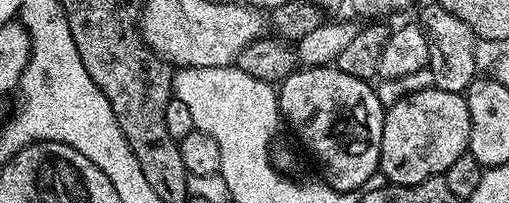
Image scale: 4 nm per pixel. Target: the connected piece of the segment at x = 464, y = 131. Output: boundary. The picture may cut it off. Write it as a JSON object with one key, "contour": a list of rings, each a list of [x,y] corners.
{"contour":[[[433,86],[426,91],[418,91],[406,99],[399,100],[385,113],[379,173],[382,176],[384,174],[389,179],[387,181],[394,186],[417,185],[418,182],[443,175],[452,163],[467,153],[469,130],[469,107],[466,106],[463,93],[442,91],[441,88]]]}

